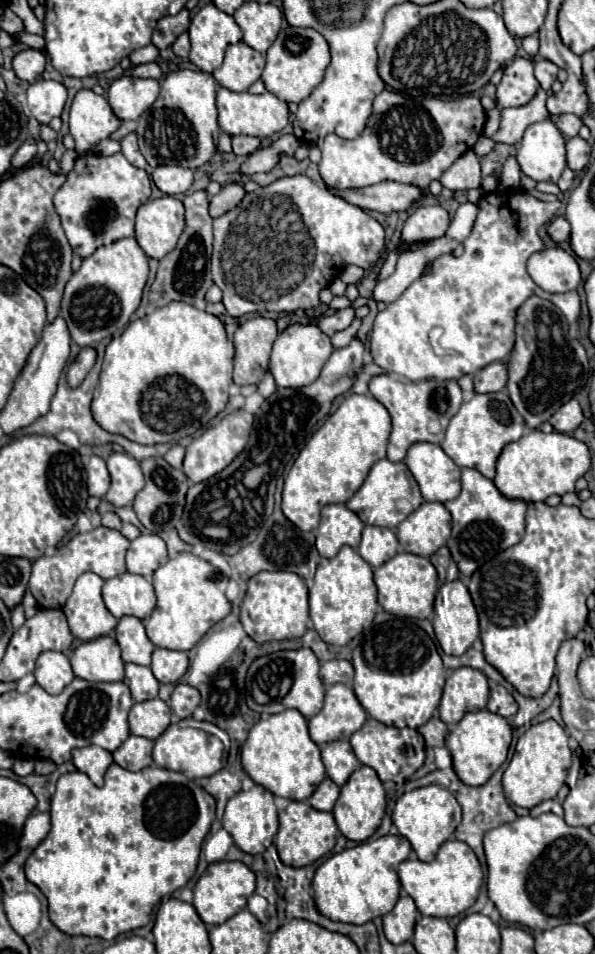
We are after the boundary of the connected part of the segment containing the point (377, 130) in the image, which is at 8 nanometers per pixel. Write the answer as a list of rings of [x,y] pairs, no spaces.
[[[382,90],[374,98],[374,108],[378,112],[372,116],[370,124],[356,140],[344,140],[336,134],[328,134],[322,144],[322,160],[320,160],[320,174],[328,186],[334,188],[362,188],[372,186],[384,180],[396,180],[412,186],[420,186],[428,190],[432,180],[438,180],[452,162],[464,154],[468,148],[474,148],[476,140],[484,130],[484,108],[478,96],[464,96],[460,100],[442,100],[442,98],[424,98],[412,100],[398,92]]]

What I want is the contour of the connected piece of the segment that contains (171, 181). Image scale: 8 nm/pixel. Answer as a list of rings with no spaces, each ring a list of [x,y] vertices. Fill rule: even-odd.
[[[158,166],[152,172],[154,184],[170,196],[178,196],[190,190],[192,186],[192,170],[182,166]]]

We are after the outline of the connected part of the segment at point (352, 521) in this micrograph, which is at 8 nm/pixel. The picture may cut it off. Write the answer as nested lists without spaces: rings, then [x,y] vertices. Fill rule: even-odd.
[[[326,504],[316,530],[316,548],[320,556],[332,558],[342,546],[358,548],[364,522],[346,508],[346,504]]]

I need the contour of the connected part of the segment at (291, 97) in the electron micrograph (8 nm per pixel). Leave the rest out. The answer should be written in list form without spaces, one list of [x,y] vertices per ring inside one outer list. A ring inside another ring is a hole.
[[[284,28],[274,44],[268,48],[266,56],[266,68],[262,72],[262,82],[268,92],[276,94],[278,98],[286,102],[300,102],[310,96],[312,88],[320,84],[324,76],[324,68],[328,66],[330,60],[330,48],[324,36],[312,28]]]

